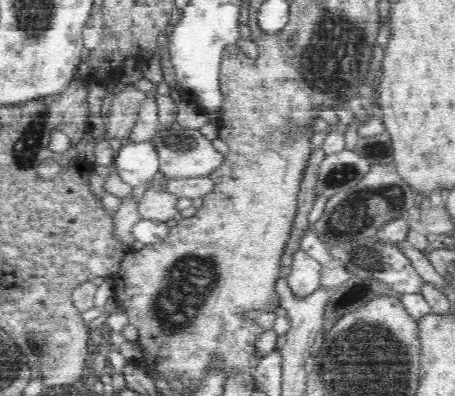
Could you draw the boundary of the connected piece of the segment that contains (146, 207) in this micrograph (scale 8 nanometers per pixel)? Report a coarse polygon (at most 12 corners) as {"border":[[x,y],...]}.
{"border":[[169,177],[144,192],[141,218],[166,222],[178,218],[175,193],[164,192]]}

